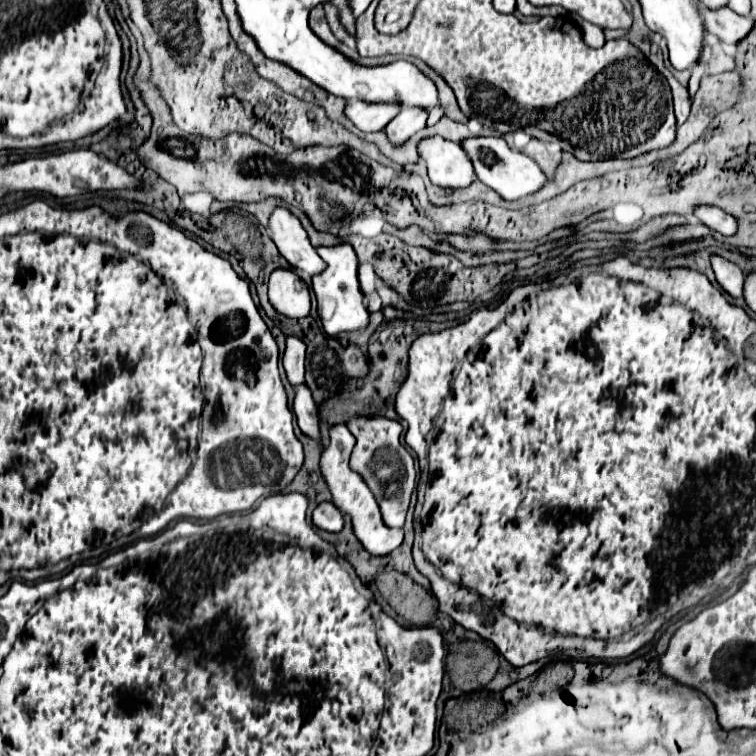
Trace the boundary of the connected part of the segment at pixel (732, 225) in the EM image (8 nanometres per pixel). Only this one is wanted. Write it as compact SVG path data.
M698 207L696 213L694 213L706 227L726 235L726 237L732 237L738 233L738 223L732 215L728 215L726 211L722 211L720 207Z

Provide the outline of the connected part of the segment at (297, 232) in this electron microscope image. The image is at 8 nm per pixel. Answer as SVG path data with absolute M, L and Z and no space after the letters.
M278 207L270 217L272 239L280 251L280 255L296 269L318 275L324 271L324 261L308 241L308 235L300 221L284 207Z

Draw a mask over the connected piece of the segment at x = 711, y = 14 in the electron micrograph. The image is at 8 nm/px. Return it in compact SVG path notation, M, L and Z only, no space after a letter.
M702 5L700 11L704 11L704 25L708 25L708 33L716 35L724 45L736 47L754 29L752 17L742 17L726 7L720 11L708 11Z

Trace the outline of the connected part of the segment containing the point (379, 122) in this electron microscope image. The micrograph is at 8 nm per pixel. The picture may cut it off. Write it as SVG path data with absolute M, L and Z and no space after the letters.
M350 101L344 109L344 115L364 133L376 133L382 131L392 119L394 115L400 111L400 107L380 107L378 105L370 105L364 101Z

